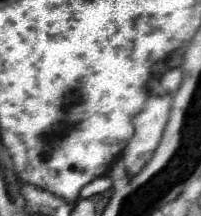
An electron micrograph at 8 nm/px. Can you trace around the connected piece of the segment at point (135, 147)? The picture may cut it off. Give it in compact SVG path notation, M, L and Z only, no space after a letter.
M149 97L143 111L133 119L135 135L123 149L123 163L127 175L137 175L145 163L159 147L159 139L163 137L163 127L167 125L167 115L171 109L171 97Z

